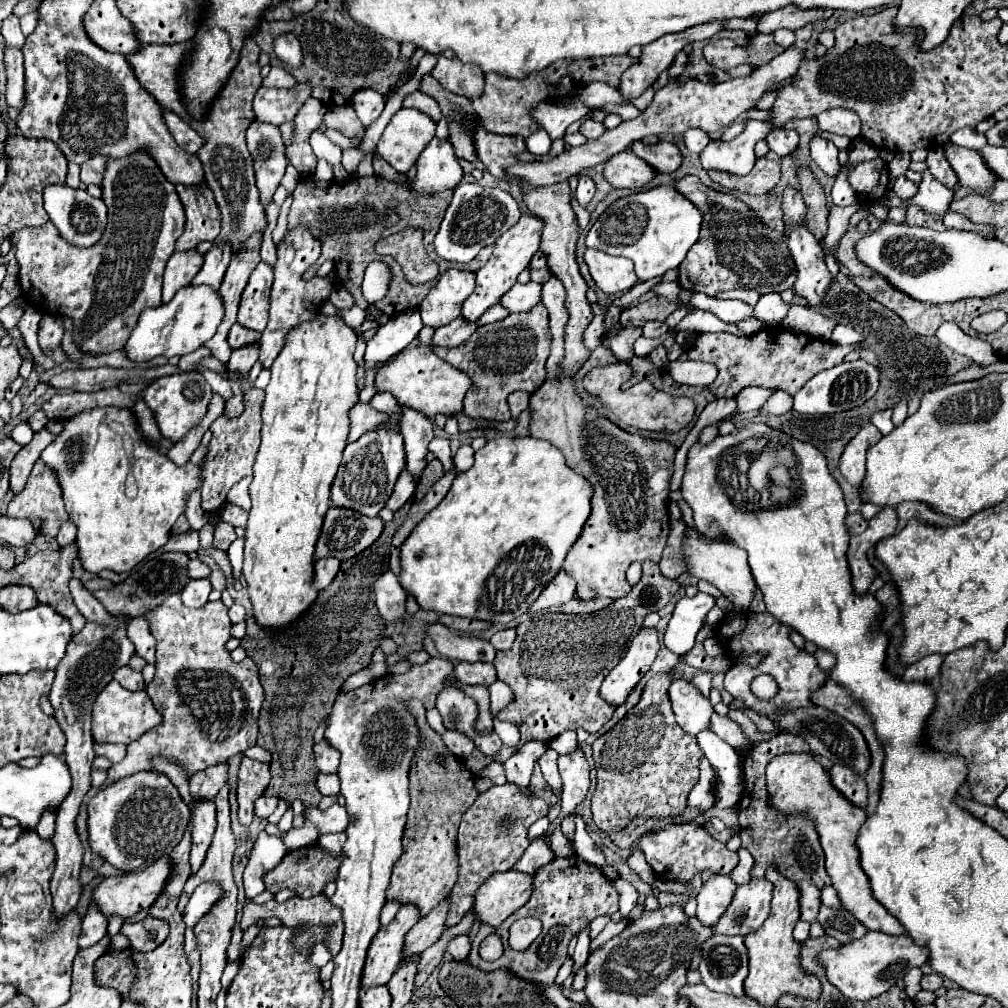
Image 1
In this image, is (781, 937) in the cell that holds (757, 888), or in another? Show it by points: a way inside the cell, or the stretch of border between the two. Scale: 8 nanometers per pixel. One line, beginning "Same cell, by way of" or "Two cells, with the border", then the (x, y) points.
Two cells, with the border (744, 937), (748, 933), (759, 929), (770, 914), (773, 883), (765, 878)

